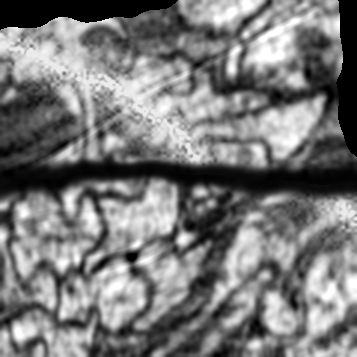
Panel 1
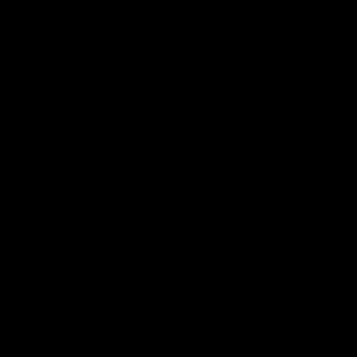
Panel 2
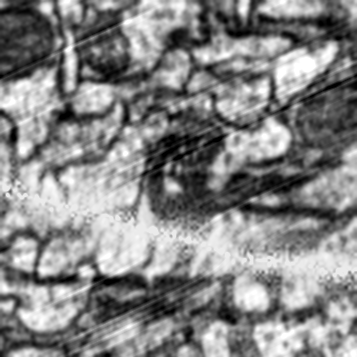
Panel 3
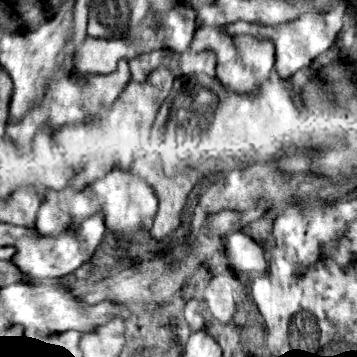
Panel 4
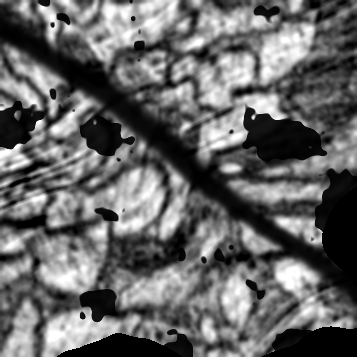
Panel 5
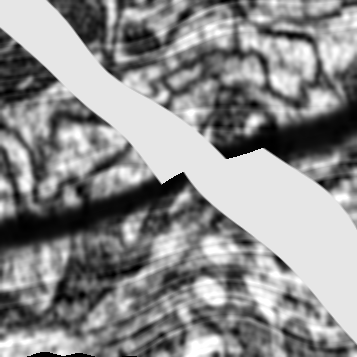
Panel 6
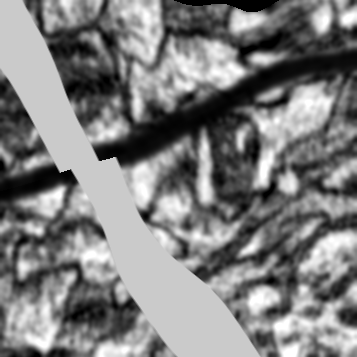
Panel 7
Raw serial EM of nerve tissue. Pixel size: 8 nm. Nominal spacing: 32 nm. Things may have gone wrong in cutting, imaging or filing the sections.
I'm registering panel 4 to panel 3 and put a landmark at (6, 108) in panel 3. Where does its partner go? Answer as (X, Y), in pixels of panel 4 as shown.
(10, 66)

